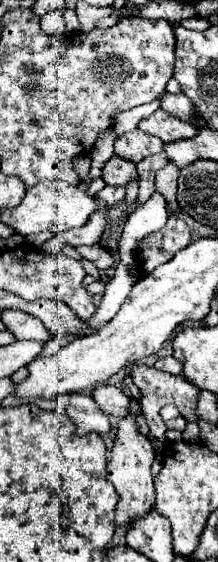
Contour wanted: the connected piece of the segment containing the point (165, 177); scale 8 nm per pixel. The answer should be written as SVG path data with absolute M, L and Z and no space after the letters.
M167 164L165 168L161 168L161 170L157 172L155 186L157 186L157 192L159 192L161 196L165 196L167 212L177 216L177 214L179 214L177 200L175 200L175 192L177 192L177 166L175 166L175 164Z

